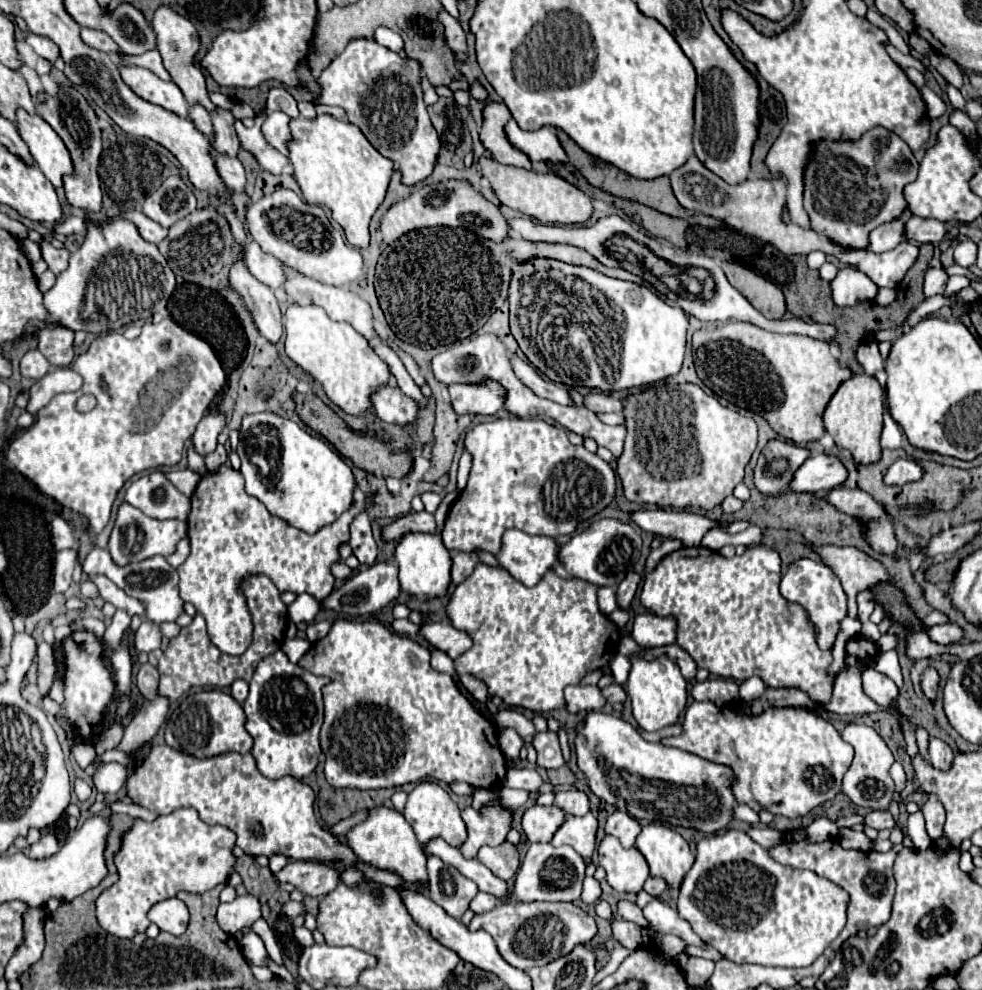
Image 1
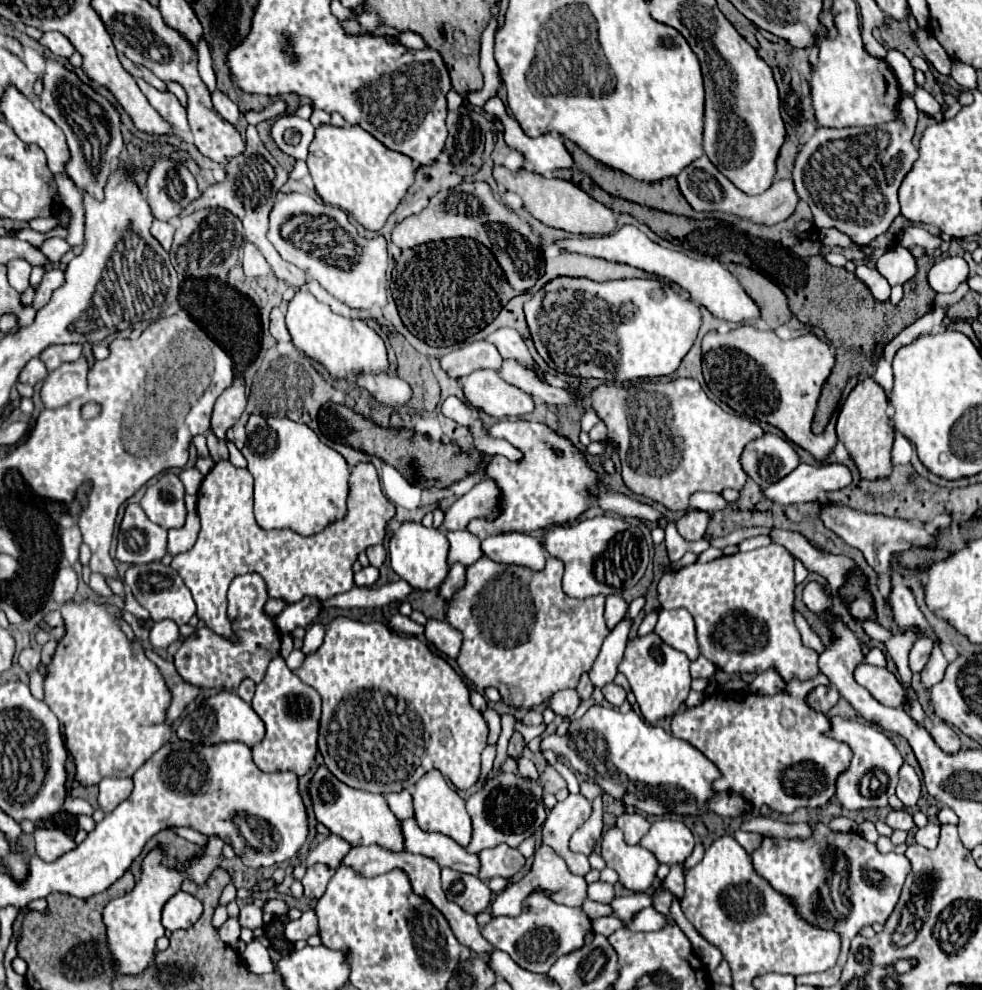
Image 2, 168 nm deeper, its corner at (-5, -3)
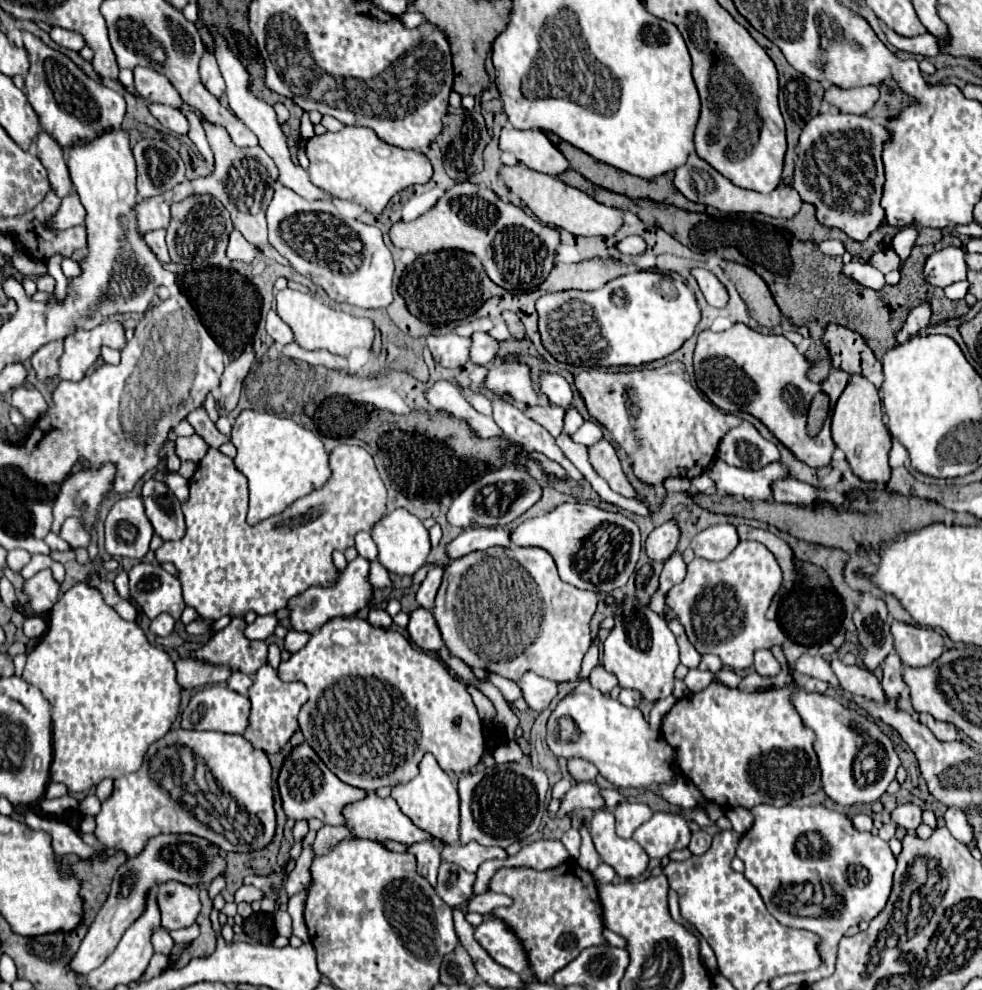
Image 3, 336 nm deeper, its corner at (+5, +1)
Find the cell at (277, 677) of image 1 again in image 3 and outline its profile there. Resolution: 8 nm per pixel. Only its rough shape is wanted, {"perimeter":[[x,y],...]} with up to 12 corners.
{"perimeter":[[266,663],[248,691],[244,737],[266,753],[298,729],[304,683]]}

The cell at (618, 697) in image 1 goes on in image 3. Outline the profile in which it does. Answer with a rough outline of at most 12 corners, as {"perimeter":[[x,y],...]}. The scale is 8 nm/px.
{"perimeter":[[602,665],[590,673],[588,681],[606,695],[618,685],[616,675]]}

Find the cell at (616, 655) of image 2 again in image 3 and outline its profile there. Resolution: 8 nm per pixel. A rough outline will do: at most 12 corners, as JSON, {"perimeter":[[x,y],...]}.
{"perimeter":[[588,679],[550,715],[556,757],[618,787],[678,775],[674,749]]}

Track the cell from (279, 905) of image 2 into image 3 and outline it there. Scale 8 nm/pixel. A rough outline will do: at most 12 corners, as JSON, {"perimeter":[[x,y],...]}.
{"perimeter":[[242,885],[234,901],[252,903],[262,899],[262,891],[254,885]]}

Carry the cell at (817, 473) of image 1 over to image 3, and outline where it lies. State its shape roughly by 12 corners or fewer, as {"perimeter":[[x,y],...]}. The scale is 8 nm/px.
{"perimeter":[[712,461],[704,473],[718,493],[766,501],[788,477],[778,461],[740,469]]}

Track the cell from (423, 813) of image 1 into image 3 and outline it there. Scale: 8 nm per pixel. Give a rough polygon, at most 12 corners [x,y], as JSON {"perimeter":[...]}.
{"perimeter":[[424,755],[392,787],[402,813],[442,845],[458,843],[458,785]]}

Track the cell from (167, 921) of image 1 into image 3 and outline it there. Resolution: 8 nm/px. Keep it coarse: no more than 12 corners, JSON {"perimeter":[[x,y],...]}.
{"perimeter":[[168,881],[156,889],[162,927],[190,927],[198,889]]}

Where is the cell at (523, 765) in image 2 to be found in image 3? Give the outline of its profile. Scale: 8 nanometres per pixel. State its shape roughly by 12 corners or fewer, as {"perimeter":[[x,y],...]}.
{"perimeter":[[502,743],[494,751],[496,763],[520,761],[518,743]]}

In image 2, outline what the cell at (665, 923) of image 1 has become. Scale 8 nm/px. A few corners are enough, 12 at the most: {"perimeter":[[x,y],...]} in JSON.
{"perimeter":[[654,907],[640,911],[632,923],[622,923],[634,931],[658,931],[668,917]]}

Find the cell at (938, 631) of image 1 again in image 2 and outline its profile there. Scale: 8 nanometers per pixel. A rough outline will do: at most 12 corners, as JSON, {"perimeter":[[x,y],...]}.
{"perimeter":[[920,637],[910,651],[910,669],[920,671],[934,647],[932,637]]}

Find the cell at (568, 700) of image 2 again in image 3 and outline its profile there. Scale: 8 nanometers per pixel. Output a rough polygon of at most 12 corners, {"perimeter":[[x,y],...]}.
{"perimeter":[[536,673],[518,681],[528,707],[538,713],[556,697],[556,683]]}

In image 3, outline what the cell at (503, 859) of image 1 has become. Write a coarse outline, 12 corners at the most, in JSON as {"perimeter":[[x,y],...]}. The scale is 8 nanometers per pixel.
{"perimeter":[[468,845],[442,847],[442,859],[476,873],[488,859],[508,857],[502,847]]}

